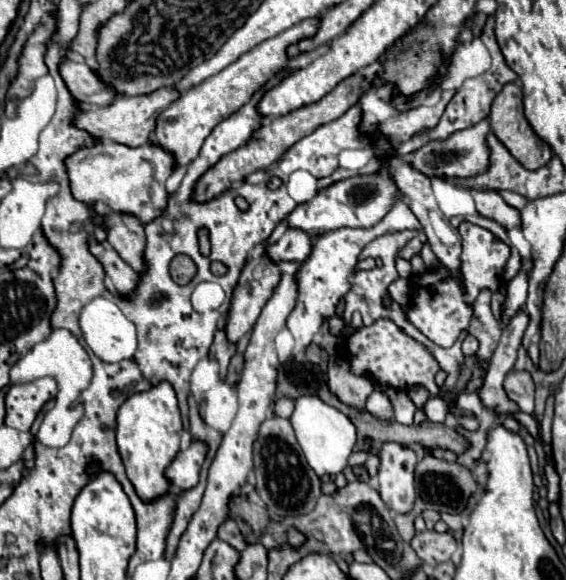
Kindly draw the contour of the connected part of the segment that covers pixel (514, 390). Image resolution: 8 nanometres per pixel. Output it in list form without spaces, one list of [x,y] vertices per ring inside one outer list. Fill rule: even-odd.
[[[511,370],[505,380],[507,394],[515,400],[525,414],[533,414],[535,410],[535,382],[527,370]]]

